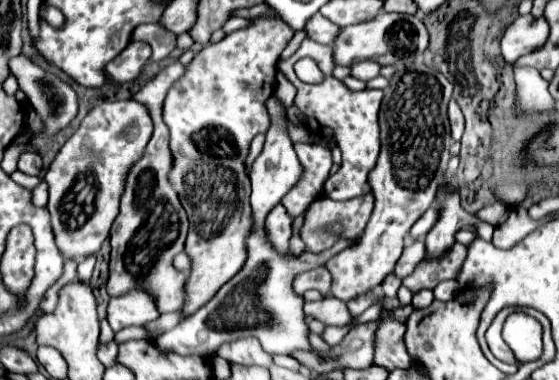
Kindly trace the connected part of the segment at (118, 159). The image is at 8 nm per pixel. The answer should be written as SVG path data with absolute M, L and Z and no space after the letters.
M128 99L128 101L104 101L88 111L82 125L76 133L62 145L54 161L48 165L44 173L44 181L48 183L48 211L52 215L52 231L56 237L56 245L60 247L66 259L86 259L100 251L102 241L108 237L108 231L118 215L120 197L124 193L126 175L132 165L142 157L146 143L152 135L152 119L144 105Z

